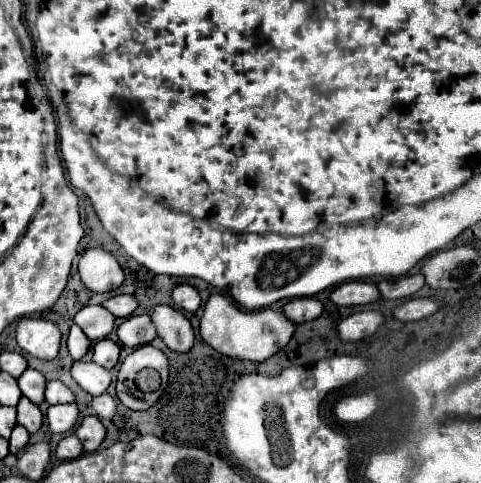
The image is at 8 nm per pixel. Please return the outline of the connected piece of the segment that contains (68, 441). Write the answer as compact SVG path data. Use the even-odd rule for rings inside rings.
M66 436L60 444L58 444L58 448L56 448L56 456L60 458L60 460L74 460L74 458L78 458L78 456L82 456L82 452L84 452L84 448L82 448L82 442L78 440L78 436Z

